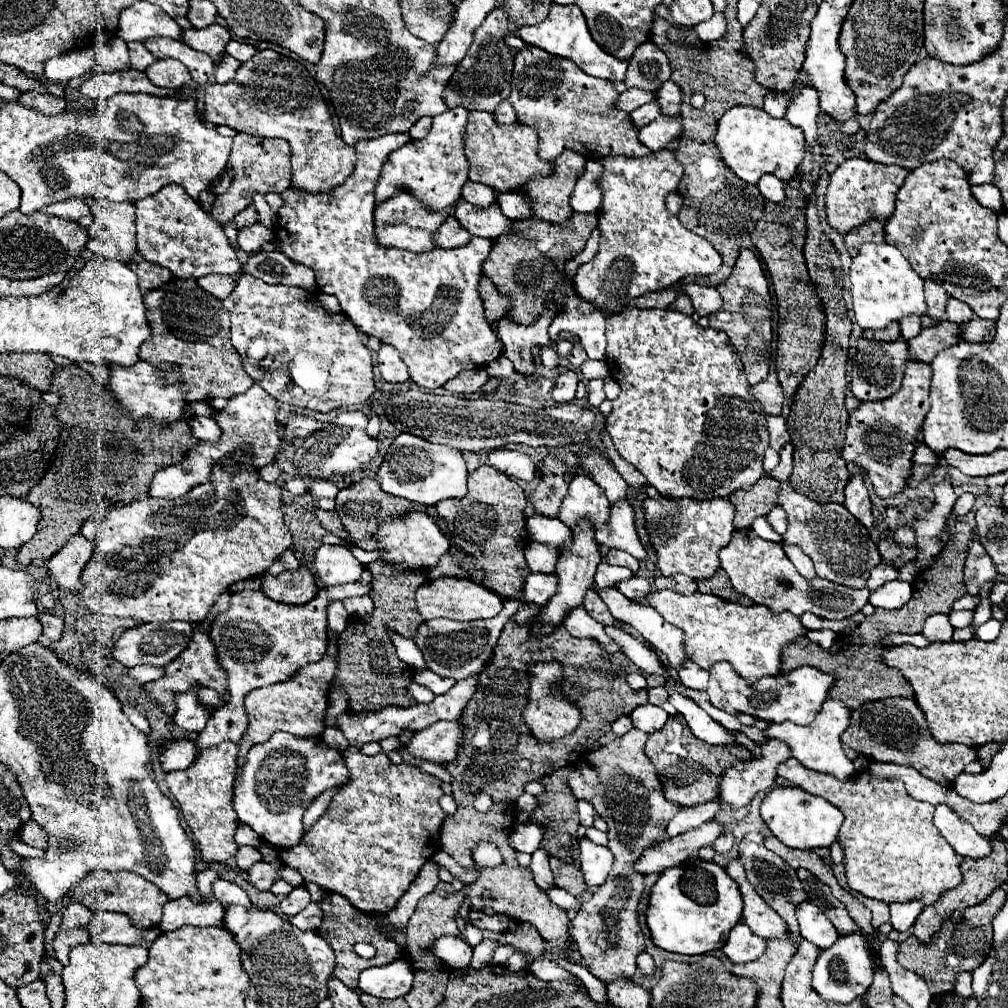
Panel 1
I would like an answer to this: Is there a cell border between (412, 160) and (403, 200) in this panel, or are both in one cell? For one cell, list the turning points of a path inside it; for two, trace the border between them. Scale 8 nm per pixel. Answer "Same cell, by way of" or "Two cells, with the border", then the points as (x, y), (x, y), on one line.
Two cells, with the border (376, 203), (392, 198), (398, 189), (410, 190), (430, 209), (444, 210), (447, 206), (457, 203)

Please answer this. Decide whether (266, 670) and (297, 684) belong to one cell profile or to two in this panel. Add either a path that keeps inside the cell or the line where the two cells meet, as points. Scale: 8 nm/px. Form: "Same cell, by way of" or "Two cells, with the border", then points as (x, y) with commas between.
Two cells, with the border (249, 722), (244, 701), (247, 694), (251, 693), (251, 690), (285, 682), (301, 666), (318, 662), (323, 657), (323, 654), (326, 653)

